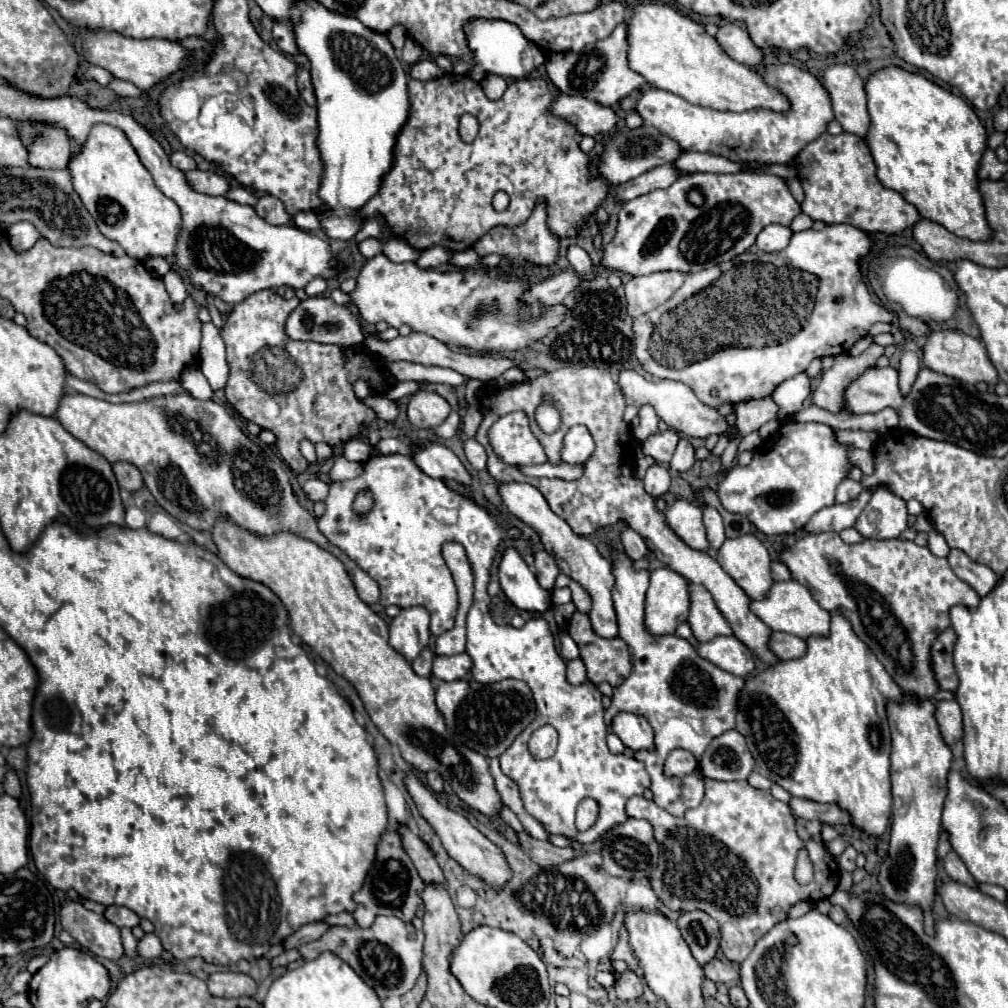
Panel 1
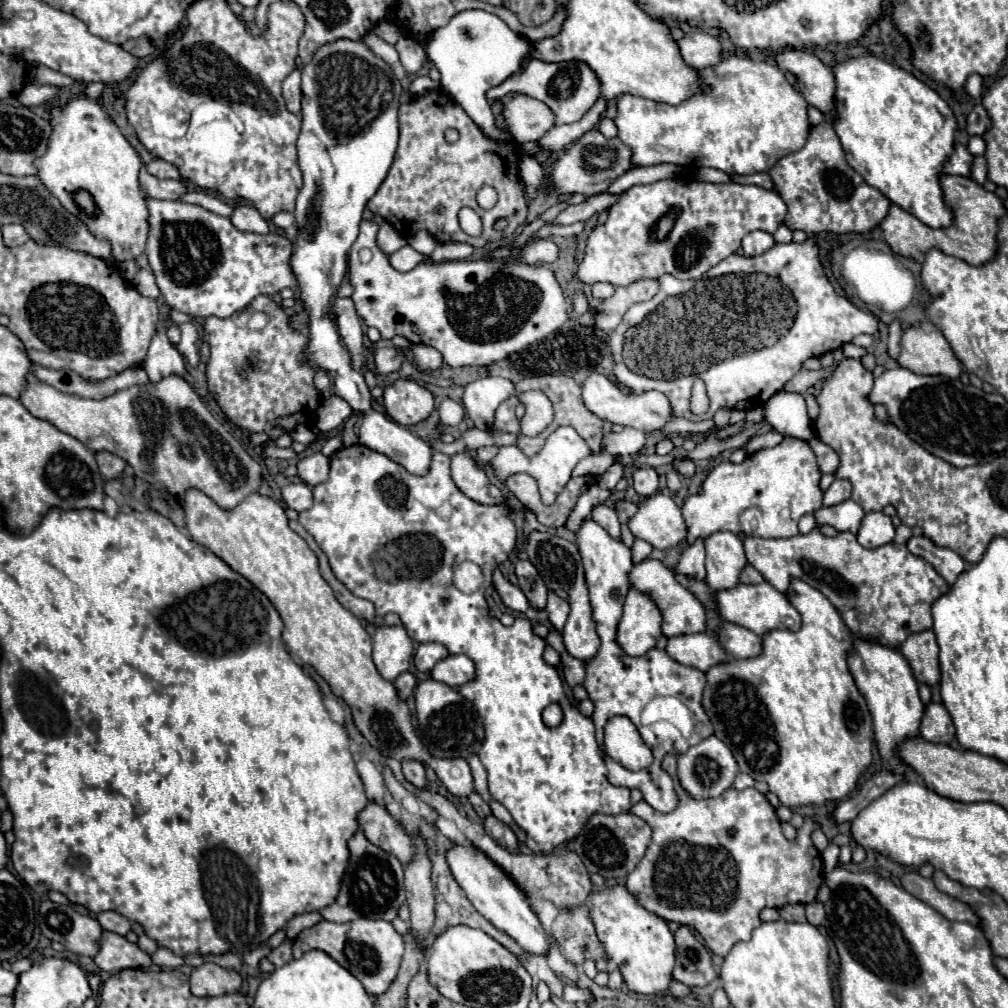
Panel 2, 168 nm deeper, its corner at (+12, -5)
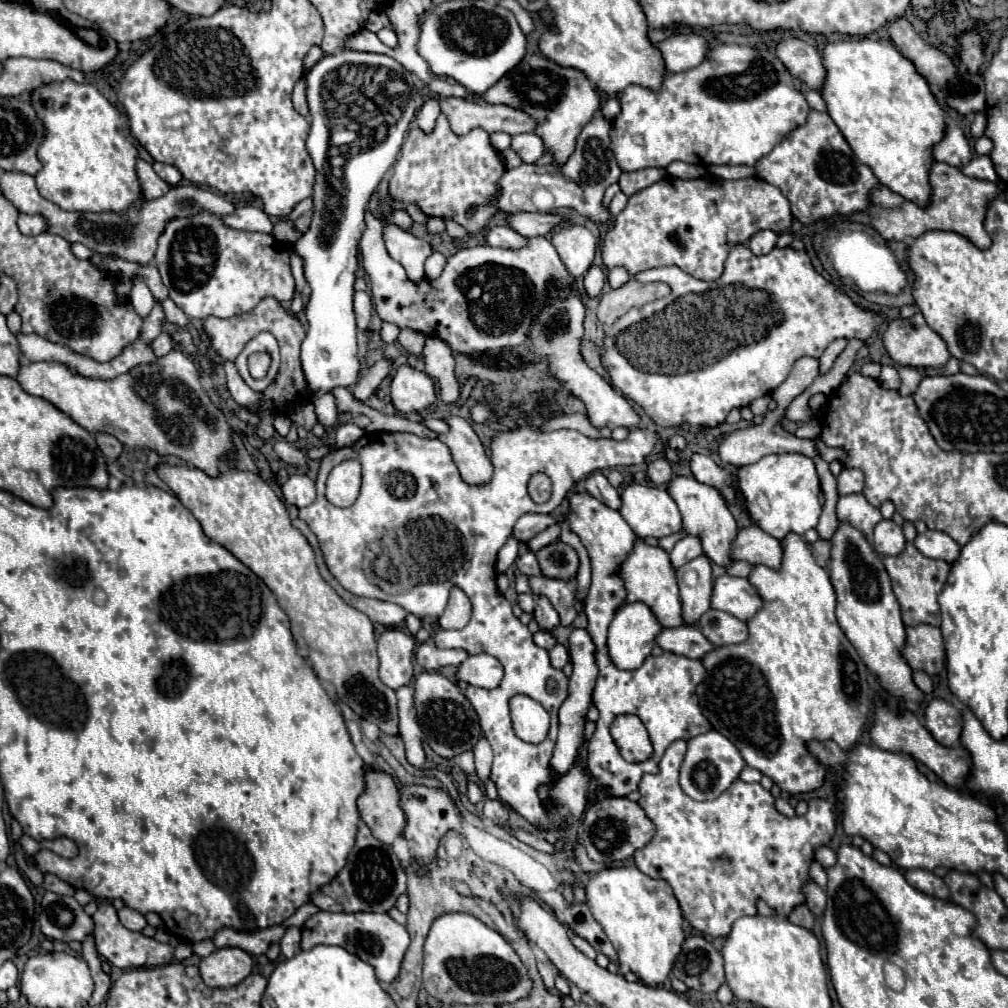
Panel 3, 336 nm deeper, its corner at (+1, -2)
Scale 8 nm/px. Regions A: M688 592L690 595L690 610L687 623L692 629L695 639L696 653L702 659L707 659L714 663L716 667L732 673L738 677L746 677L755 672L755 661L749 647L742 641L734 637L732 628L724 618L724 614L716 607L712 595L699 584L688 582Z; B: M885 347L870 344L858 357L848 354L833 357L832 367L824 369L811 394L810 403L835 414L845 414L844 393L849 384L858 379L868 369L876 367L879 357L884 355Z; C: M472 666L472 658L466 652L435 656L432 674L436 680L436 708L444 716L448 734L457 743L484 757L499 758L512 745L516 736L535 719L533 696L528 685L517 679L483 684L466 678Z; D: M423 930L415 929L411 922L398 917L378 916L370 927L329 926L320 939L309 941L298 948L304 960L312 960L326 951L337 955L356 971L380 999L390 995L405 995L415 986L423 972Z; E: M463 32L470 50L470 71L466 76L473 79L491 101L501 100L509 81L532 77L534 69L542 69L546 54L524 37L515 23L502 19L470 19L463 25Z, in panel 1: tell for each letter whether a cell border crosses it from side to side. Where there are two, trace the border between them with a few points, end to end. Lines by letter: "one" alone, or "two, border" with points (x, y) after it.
A: two, border (733, 634), (718, 635), (708, 640), (697, 642)
B: one
C: two, border (465, 678), (462, 677), (449, 681), (436, 680)
D: one
E: two, border (508, 81), (504, 77), (490, 74), (481, 85)

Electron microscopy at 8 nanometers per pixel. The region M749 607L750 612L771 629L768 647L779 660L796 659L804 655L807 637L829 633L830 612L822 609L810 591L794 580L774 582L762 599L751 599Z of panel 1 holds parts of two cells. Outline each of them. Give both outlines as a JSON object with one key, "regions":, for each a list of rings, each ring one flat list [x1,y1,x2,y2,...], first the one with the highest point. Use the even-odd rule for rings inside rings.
{"regions":[[[797,581,774,582,762,599,751,599,750,612,761,619,771,632,791,633,802,639,810,636,828,635,830,629,830,612,822,609,810,591]],[[775,631,769,636,768,647,779,660,796,659,804,655,806,642,791,633]]]}

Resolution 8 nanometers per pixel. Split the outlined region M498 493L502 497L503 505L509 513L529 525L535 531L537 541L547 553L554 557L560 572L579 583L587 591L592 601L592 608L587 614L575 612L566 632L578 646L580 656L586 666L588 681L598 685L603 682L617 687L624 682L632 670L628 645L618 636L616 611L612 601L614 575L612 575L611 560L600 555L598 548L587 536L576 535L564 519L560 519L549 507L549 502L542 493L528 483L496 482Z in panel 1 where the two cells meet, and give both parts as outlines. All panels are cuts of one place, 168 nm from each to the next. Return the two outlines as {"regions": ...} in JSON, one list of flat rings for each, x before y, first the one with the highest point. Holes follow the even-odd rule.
{"regions":[[[496,482,498,493,502,497,503,505,509,513,522,522,529,525,535,531,537,541,547,553,554,557,560,572,579,583,587,591,592,601,592,608,587,613,592,631,603,639,614,639,618,636,616,611,612,601,612,589,614,575,612,575,611,560,600,555,598,548,587,536,576,535,564,519,560,519,549,507,549,502,544,499,542,493,528,483,503,483]],[[575,612,569,624,567,624,566,632,574,643,578,646,580,656,586,666,586,677,588,681,598,685,603,682,609,683,612,687,617,687,624,682,624,679,630,675,632,670,631,659,629,658,628,645,620,639,620,637,614,637,614,639,603,639,592,631,592,626,588,618,588,614]]]}

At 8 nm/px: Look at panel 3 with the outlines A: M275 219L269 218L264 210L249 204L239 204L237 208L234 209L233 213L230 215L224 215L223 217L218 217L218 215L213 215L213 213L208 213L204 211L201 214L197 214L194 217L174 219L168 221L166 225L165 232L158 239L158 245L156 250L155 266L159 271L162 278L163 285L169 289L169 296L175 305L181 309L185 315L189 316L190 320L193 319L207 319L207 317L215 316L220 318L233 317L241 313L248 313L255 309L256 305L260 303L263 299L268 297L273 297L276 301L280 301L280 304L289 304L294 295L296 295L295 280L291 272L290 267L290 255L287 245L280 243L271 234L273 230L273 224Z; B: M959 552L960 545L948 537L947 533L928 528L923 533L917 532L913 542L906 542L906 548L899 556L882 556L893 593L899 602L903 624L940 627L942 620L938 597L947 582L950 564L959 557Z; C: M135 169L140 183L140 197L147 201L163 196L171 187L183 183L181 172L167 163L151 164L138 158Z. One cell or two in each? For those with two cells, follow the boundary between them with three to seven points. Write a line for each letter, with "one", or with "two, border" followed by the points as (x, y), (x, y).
A: two, border (221, 217), (220, 220), (226, 226), (270, 234)
B: two, border (912, 542), (926, 556), (945, 560), (949, 564)
C: two, border (152, 164), (152, 169), (170, 187)

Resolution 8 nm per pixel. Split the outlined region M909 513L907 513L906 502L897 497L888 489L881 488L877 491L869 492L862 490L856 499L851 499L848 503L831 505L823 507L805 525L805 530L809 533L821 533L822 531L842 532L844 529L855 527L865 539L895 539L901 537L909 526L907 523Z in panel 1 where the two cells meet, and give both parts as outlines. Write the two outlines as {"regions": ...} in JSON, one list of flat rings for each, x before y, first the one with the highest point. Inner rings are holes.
{"regions":[[[881,488,872,492,855,528,865,539,895,539,909,527,908,517,906,502,888,489]],[[862,490,856,499,851,499,848,503,823,507,805,525,805,530,809,533,821,533,822,531,842,532,844,529,855,527,858,517,871,498,871,492]]]}

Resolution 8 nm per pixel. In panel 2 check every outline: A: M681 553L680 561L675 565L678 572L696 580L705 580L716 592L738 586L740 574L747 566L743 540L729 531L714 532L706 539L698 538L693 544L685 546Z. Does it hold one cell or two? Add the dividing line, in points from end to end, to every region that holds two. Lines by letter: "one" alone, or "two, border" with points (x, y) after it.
A: two, border (704, 539), (704, 559), (705, 579)

